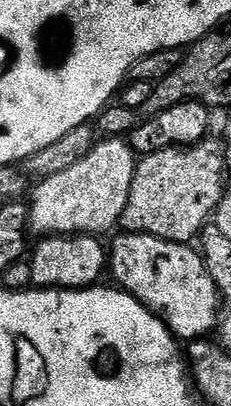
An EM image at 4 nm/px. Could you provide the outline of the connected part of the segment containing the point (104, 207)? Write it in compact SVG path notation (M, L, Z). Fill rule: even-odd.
M104 138L93 143L92 148L82 158L82 162L74 162L62 174L54 174L50 178L39 181L31 189L30 207L28 209L28 222L31 231L37 232L37 237L45 236L74 236L77 234L101 234L100 232L111 233L117 227L126 210L126 198L130 198L130 186L134 182L136 165L138 163L137 153L132 151L127 139Z

